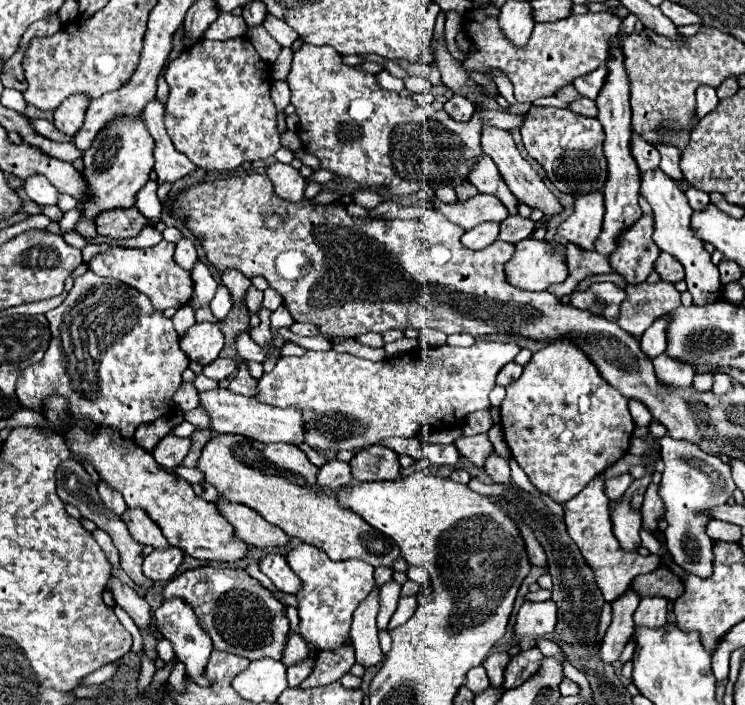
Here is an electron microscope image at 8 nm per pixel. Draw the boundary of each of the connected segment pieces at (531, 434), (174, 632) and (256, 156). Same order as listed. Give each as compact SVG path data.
M559 338L535 352L531 362L523 366L521 378L507 386L507 396L499 408L505 442L537 490L551 496L555 502L567 502L577 496L593 476L601 474L627 454L635 430L627 402L625 396L601 378L597 366L577 348L575 342Z
M167 598L163 600L163 604L155 610L155 624L159 628L159 632L169 638L169 642L173 644L173 652L177 656L179 662L185 664L185 674L199 686L209 686L209 680L205 678L205 664L209 662L209 656L213 652L213 644L209 634L199 626L197 616L193 612L193 608L183 600L183 598Z
M239 36L223 42L199 40L191 48L185 48L165 72L169 84L169 98L165 104L165 128L179 152L183 152L193 164L203 170L235 170L243 162L265 160L279 148L277 110L269 98L271 78L269 68L253 48L253 44Z

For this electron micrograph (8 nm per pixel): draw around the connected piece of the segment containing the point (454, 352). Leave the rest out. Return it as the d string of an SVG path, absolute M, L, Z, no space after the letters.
M479 340L469 348L455 348L445 344L431 348L429 354L405 354L401 358L389 358L383 362L371 362L353 354L339 354L335 350L309 350L301 358L283 356L283 360L279 360L275 368L269 374L263 374L263 378L257 382L259 394L255 398L281 408L299 408L307 424L305 442L315 450L361 450L371 444L377 444L387 436L411 438L423 426L445 428L451 422L459 426L463 424L467 414L491 408L489 392L495 386L495 376L505 364L509 364L519 354L519 350L521 348L515 342Z

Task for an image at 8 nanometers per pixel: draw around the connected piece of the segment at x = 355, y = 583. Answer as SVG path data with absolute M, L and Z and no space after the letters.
M301 544L293 548L287 556L287 562L291 570L303 580L303 588L297 594L301 634L311 644L315 644L317 650L333 650L349 642L353 612L375 586L375 580L373 580L375 568L363 560L333 562L323 550L311 544Z

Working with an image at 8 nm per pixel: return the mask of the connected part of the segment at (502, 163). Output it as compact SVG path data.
M485 126L481 130L481 146L483 146L483 152L493 158L493 162L497 164L497 168L499 168L501 176L505 178L509 190L515 194L515 198L519 202L525 202L531 208L539 208L545 216L555 216L555 214L561 214L563 212L563 206L559 204L559 200L547 190L547 186L543 184L543 180L537 176L537 172L519 154L519 150L517 150L517 146L515 146L515 142L513 142L513 138L511 138L511 134L507 130Z

